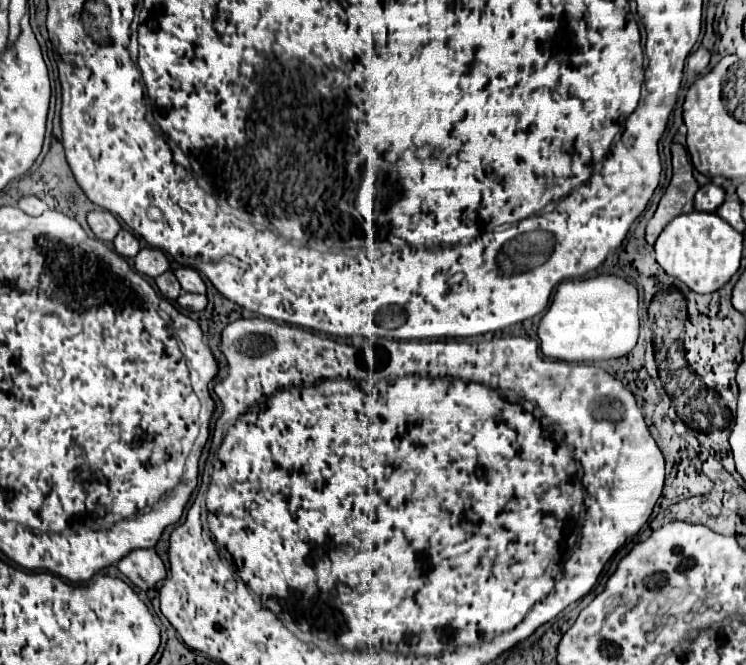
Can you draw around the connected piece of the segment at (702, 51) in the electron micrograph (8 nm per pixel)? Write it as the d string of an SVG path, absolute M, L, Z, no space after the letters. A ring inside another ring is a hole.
M699 47L697 51L693 51L687 57L687 71L693 75L699 75L705 71L705 67L709 65L709 51L705 47Z

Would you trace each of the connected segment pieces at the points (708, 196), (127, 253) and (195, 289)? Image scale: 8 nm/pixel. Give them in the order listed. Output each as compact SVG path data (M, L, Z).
M707 183L703 187L699 187L697 195L695 195L695 211L705 211L705 213L715 213L719 209L719 205L725 199L725 191L723 187L715 185L715 183Z
M121 229L117 233L117 237L113 239L113 245L115 245L115 251L119 255L123 255L123 257L135 257L139 253L139 249L141 249L137 237L127 229Z
M179 267L175 271L175 277L179 281L179 285L183 287L183 291L187 293L205 293L205 283L201 279L201 275L195 271L195 269L189 269L189 267Z

